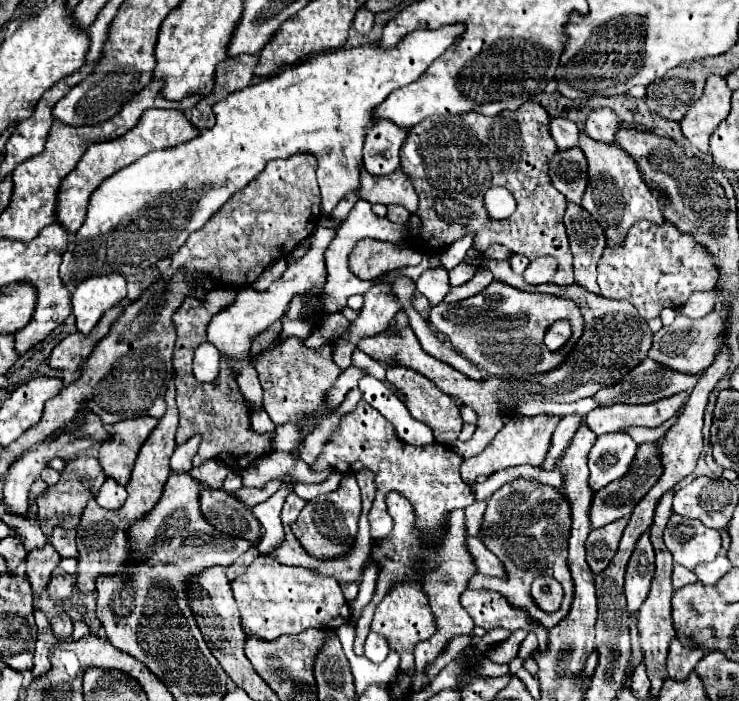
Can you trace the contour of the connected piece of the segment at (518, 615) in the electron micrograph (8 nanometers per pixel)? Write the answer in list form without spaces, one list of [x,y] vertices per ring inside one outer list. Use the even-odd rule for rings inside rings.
[[[468,589],[460,595],[460,601],[462,607],[466,607],[468,615],[474,619],[474,623],[482,625],[486,631],[494,627],[504,627],[510,631],[518,627],[526,627],[526,629],[532,627],[528,613],[510,607],[508,599],[496,591]]]

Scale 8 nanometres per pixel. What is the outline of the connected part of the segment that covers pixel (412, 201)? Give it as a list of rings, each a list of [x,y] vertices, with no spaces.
[[[396,169],[388,177],[372,177],[362,171],[362,189],[358,191],[358,195],[372,195],[372,203],[398,203],[410,213],[418,207],[418,195],[410,179],[400,169]]]

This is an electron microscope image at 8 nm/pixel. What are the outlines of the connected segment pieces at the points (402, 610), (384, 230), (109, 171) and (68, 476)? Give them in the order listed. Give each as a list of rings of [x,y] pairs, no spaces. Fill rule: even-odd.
[[[414,581],[396,583],[390,589],[390,593],[382,599],[382,603],[376,607],[374,621],[372,621],[372,631],[378,633],[378,635],[384,635],[386,641],[388,641],[390,651],[394,651],[394,653],[400,655],[398,677],[410,679],[412,677],[412,671],[414,671],[414,653],[412,653],[414,651],[414,645],[418,641],[430,639],[430,633],[436,631],[434,615],[430,611],[426,593],[420,589],[420,585],[414,583]]]
[[[358,199],[354,209],[350,211],[348,219],[340,225],[340,229],[336,231],[336,237],[334,241],[330,243],[328,251],[326,251],[326,263],[328,263],[328,283],[326,283],[326,299],[322,301],[324,305],[324,313],[336,313],[340,307],[347,306],[347,299],[355,294],[363,295],[368,289],[377,283],[377,281],[363,281],[354,277],[354,273],[350,271],[348,266],[348,257],[352,252],[354,245],[360,241],[360,239],[366,239],[366,237],[372,237],[385,242],[399,243],[407,237],[407,228],[404,225],[392,223],[392,221],[386,221],[386,219],[380,219],[372,213],[370,209],[370,203],[366,199]]]
[[[148,109],[144,111],[144,117],[140,119],[140,123],[130,129],[128,133],[124,133],[118,139],[112,141],[104,141],[104,143],[94,143],[86,149],[86,153],[82,155],[82,159],[78,161],[78,165],[72,169],[72,173],[62,181],[60,189],[58,189],[58,199],[56,199],[56,223],[62,223],[64,231],[74,235],[80,225],[84,223],[86,217],[86,207],[88,207],[88,199],[92,195],[92,191],[110,175],[114,175],[116,171],[128,167],[130,163],[138,161],[140,157],[144,157],[146,153],[154,151],[154,149],[170,149],[176,147],[184,141],[190,141],[198,135],[200,131],[194,129],[190,125],[190,121],[184,117],[182,111],[174,111],[174,109]]]
[[[78,457],[66,463],[60,481],[54,487],[48,487],[46,493],[42,493],[36,501],[38,505],[38,523],[44,531],[46,537],[52,535],[52,529],[58,527],[68,527],[68,529],[76,529],[80,523],[80,515],[84,511],[84,507],[88,505],[90,497],[94,497],[94,493],[100,491],[100,487],[104,485],[106,475],[104,469],[100,467],[100,461],[94,457]]]

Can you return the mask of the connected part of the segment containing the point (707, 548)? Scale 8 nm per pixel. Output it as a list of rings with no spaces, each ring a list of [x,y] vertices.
[[[672,513],[666,529],[664,543],[672,553],[674,561],[686,569],[694,569],[698,563],[714,561],[720,553],[720,533],[704,527],[696,519]]]

